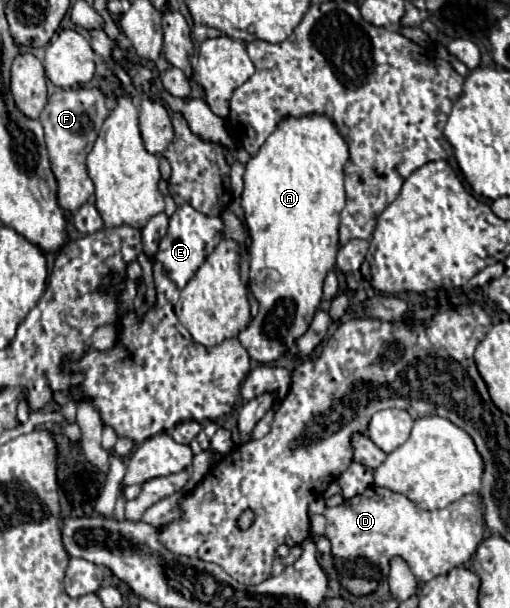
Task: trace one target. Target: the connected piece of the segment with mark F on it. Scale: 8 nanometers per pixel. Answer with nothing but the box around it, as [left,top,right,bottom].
[40,88,108,212]

